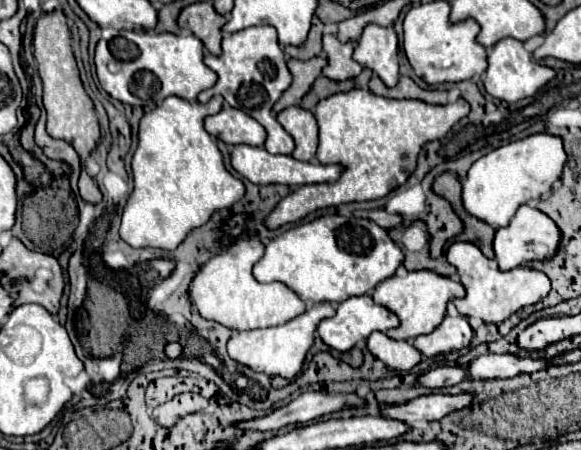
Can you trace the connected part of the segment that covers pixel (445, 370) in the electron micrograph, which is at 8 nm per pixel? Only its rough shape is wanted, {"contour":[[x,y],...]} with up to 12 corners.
{"contour":[[438,367],[418,375],[416,385],[452,387],[466,379],[464,367]]}

